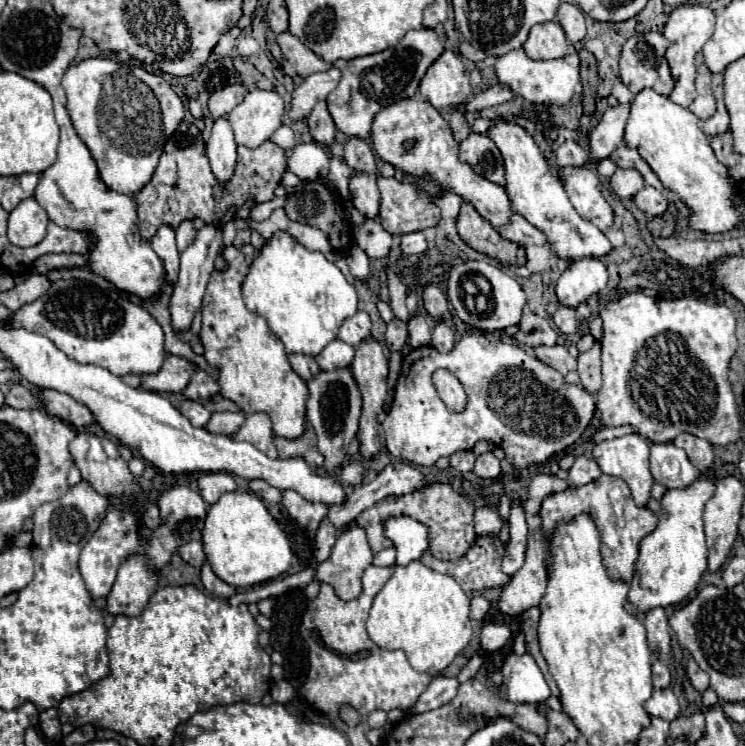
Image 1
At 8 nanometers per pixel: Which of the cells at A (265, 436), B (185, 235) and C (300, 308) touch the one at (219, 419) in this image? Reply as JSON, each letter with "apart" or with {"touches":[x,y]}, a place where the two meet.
{"A":{"touches":[240,427]},"B":"apart","C":"apart"}

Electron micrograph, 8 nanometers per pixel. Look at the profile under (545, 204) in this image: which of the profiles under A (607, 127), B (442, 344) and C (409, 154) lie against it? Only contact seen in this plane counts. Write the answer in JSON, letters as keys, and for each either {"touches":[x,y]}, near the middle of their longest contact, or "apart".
{"A":"apart","B":"apart","C":{"touches":[509,199]}}

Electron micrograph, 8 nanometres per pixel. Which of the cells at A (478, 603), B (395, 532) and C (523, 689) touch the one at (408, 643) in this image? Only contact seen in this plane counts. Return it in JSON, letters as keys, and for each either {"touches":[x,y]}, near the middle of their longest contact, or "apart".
{"A":{"touches":[469,610]},"B":{"touches":[408,563]},"C":"apart"}

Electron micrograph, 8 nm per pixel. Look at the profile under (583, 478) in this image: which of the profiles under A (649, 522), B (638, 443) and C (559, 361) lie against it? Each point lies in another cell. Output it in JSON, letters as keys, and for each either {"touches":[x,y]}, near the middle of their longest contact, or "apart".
{"A":{"touches":[586,483]},"B":{"touches":[597,464]},"C":"apart"}

